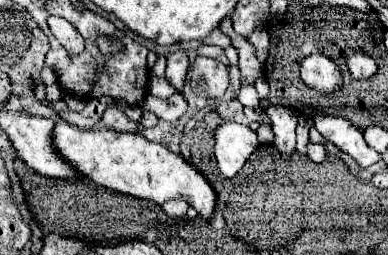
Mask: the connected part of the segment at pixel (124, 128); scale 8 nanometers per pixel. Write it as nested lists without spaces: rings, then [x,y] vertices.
[[[119,102],[119,106],[113,106],[113,108],[107,108],[101,122],[107,126],[107,128],[113,128],[113,130],[121,130],[121,132],[141,132],[141,124],[137,122],[131,122],[125,114],[123,114],[123,108],[127,106],[127,102]]]

